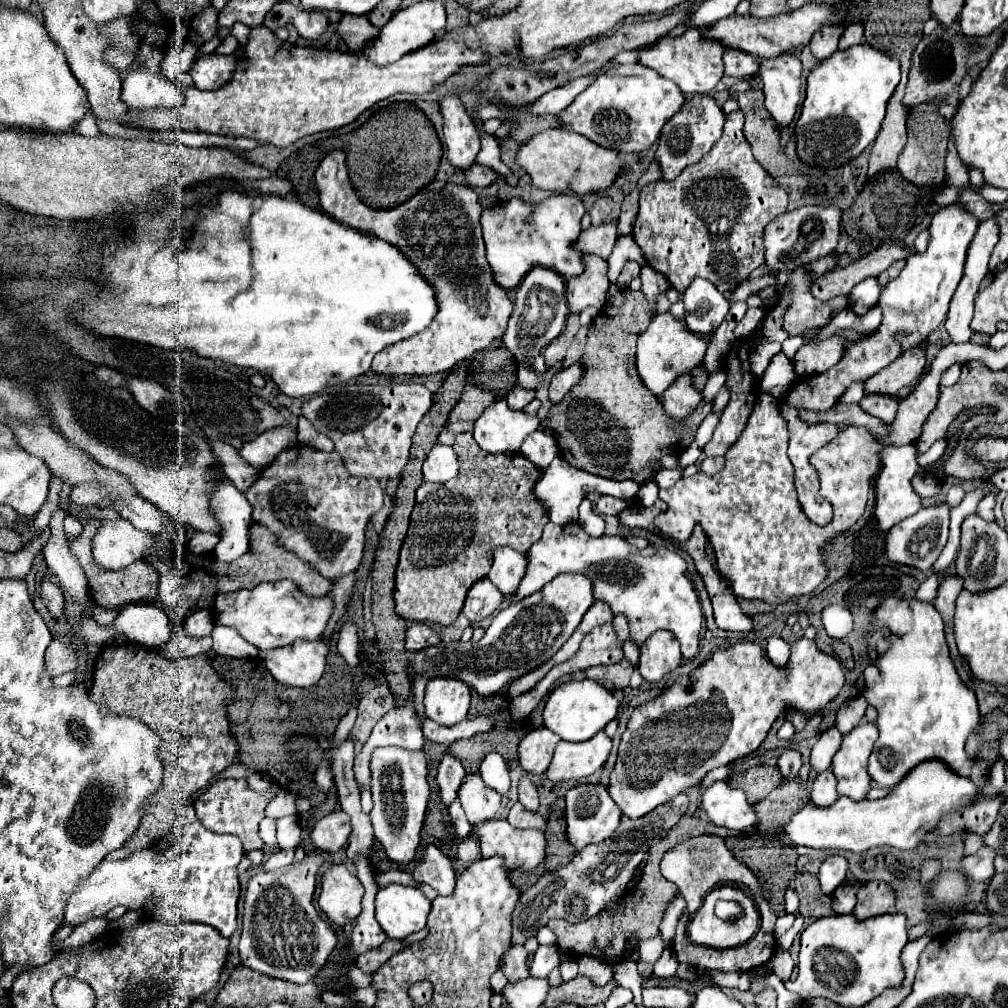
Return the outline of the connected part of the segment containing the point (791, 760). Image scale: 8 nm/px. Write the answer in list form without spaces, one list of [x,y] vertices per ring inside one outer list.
[[[788,749],[778,759],[778,769],[780,769],[780,773],[782,773],[782,777],[786,781],[794,781],[798,777],[800,767],[802,767],[802,755],[800,755],[800,751]]]

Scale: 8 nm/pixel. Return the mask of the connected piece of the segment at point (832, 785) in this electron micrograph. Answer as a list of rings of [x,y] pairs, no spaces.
[[[822,771],[818,773],[818,777],[812,783],[812,791],[810,791],[812,803],[816,807],[828,807],[830,803],[834,803],[838,799],[836,793],[836,779],[832,775],[832,771]]]

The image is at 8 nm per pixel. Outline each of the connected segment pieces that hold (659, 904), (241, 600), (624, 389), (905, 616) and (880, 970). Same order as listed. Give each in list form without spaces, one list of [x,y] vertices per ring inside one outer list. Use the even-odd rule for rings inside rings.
[[[682,815],[680,823],[676,827],[672,827],[668,831],[668,835],[656,843],[654,847],[648,849],[648,861],[646,865],[642,867],[642,879],[634,885],[634,889],[630,889],[624,897],[622,897],[622,909],[616,909],[614,913],[600,913],[596,915],[596,919],[588,919],[584,923],[568,923],[568,921],[550,921],[546,927],[550,931],[556,931],[560,933],[560,939],[558,939],[558,945],[564,947],[566,951],[570,953],[584,953],[580,949],[588,949],[590,945],[596,945],[598,949],[588,949],[586,953],[592,955],[592,957],[598,957],[600,961],[604,961],[606,965],[614,965],[614,963],[620,963],[622,959],[626,959],[628,955],[628,949],[630,949],[630,943],[632,939],[636,939],[638,943],[640,941],[646,941],[654,935],[658,935],[658,925],[666,913],[666,907],[676,899],[678,895],[678,887],[674,883],[670,883],[668,879],[664,879],[660,875],[660,869],[658,869],[658,863],[664,855],[664,851],[668,851],[668,847],[674,847],[676,843],[682,843],[690,837],[698,837],[698,835],[720,835],[720,837],[744,837],[746,833],[744,831],[728,831],[728,829],[722,829],[722,827],[716,827],[714,823],[710,821],[704,821],[704,819],[696,819],[692,815]]]
[[[270,581],[260,583],[252,591],[240,589],[236,593],[218,595],[214,601],[214,613],[218,625],[234,627],[254,647],[276,649],[290,645],[296,639],[318,639],[332,613],[332,601],[328,597],[302,595],[292,581]]]
[[[602,311],[588,335],[586,335],[586,349],[584,355],[580,357],[580,365],[582,365],[582,379],[578,381],[578,385],[574,385],[564,399],[558,405],[552,405],[548,417],[542,421],[544,427],[550,427],[554,431],[560,455],[574,467],[580,467],[582,471],[600,475],[600,477],[608,477],[608,479],[634,479],[640,485],[648,479],[652,479],[652,469],[648,467],[650,459],[660,459],[662,455],[680,455],[682,449],[686,449],[702,419],[708,415],[712,403],[704,403],[702,407],[698,407],[696,413],[690,415],[690,419],[686,419],[686,423],[676,423],[674,419],[668,419],[668,415],[664,413],[664,409],[660,409],[660,403],[656,399],[656,395],[652,395],[648,391],[648,387],[644,387],[642,379],[638,377],[636,371],[636,341],[638,341],[638,333],[630,331],[628,321],[624,315],[610,315],[606,311]]]
[[[888,595],[880,599],[878,607],[872,611],[868,633],[880,633],[882,639],[890,643],[890,647],[876,659],[876,662],[870,661],[864,669],[864,679],[866,679],[864,697],[878,711],[876,725],[880,731],[880,737],[874,743],[874,751],[868,761],[868,773],[872,781],[878,787],[894,787],[914,765],[934,757],[934,759],[942,759],[956,773],[972,777],[976,779],[978,785],[982,785],[980,781],[986,773],[986,765],[972,761],[964,749],[968,735],[974,733],[980,723],[976,695],[960,679],[954,661],[950,659],[950,651],[944,639],[944,623],[936,607],[932,603],[918,601],[916,597]]]
[[[902,913],[876,915],[864,921],[858,921],[854,915],[820,917],[818,921],[814,921],[802,931],[802,945],[798,955],[798,977],[796,981],[788,981],[786,989],[798,993],[804,999],[826,997],[846,1007],[862,1007],[872,999],[876,999],[886,987],[894,987],[900,983],[900,979],[904,979],[900,951],[908,943],[906,931],[908,931],[906,915]]]

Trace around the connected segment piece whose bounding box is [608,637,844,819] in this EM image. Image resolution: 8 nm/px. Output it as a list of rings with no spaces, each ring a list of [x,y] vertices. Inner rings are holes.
[[[806,637],[790,643],[790,659],[786,665],[776,665],[768,657],[766,649],[756,641],[736,641],[728,649],[712,653],[712,657],[696,669],[694,677],[678,677],[658,697],[632,711],[620,741],[616,767],[610,773],[608,793],[626,817],[638,819],[658,805],[672,801],[676,795],[700,785],[706,773],[714,767],[722,767],[754,753],[766,739],[772,723],[784,711],[804,711],[812,715],[822,711],[830,701],[834,701],[842,685],[842,663],[834,655],[820,651],[816,643]]]

